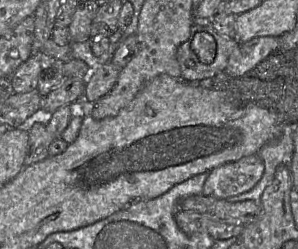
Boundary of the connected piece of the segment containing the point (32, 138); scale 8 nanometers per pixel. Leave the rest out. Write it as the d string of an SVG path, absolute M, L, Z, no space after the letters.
M40 110L33 116L31 127L27 131L29 134L29 144L25 166L32 165L48 157L49 147L54 141L51 133L47 130L47 122L50 120L50 117L51 113L44 112L43 110Z

